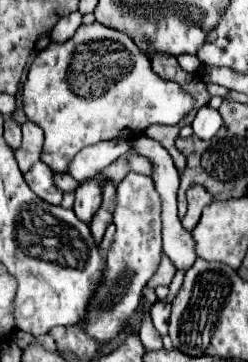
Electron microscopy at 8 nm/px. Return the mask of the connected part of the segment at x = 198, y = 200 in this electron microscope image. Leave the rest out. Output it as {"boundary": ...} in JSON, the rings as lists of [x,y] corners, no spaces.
{"boundary":[[[193,186],[187,190],[187,202],[189,202],[189,208],[187,208],[187,214],[181,222],[183,222],[185,230],[193,230],[201,218],[203,208],[209,206],[213,202],[213,198],[203,186]]]}

